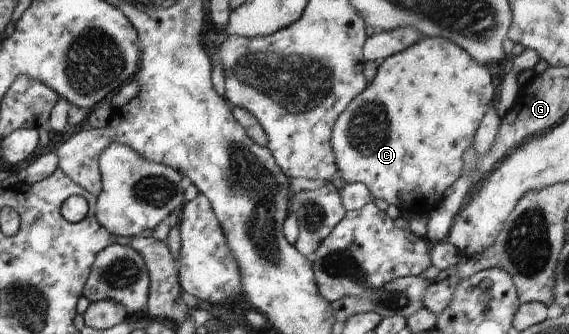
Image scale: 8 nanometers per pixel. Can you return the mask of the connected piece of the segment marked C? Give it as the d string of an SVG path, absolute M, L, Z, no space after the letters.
M422 38L419 43L384 59L384 62L378 67L378 73L376 73L372 83L368 83L368 87L338 117L338 121L336 121L334 129L332 129L330 141L334 151L336 166L338 167L337 175L342 179L342 183L345 184L362 183L374 198L382 199L387 204L397 206L402 211L406 211L411 215L432 212L434 207L444 197L448 187L451 187L452 183L455 183L461 177L460 173L462 173L462 165L464 165L464 161L462 161L464 151L472 145L477 130L481 125L482 117L490 109L490 103L493 103L495 95L496 88L494 88L494 83L492 83L492 77L488 69L484 65L476 63L464 49L461 49L456 43L445 38Z

